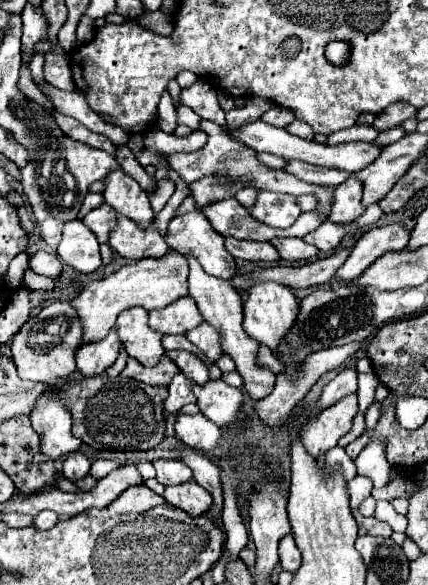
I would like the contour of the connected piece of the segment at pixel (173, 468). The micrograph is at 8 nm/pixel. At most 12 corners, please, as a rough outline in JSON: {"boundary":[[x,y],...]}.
{"boundary":[[174,459],[152,461],[162,485],[190,481],[192,471]]}

